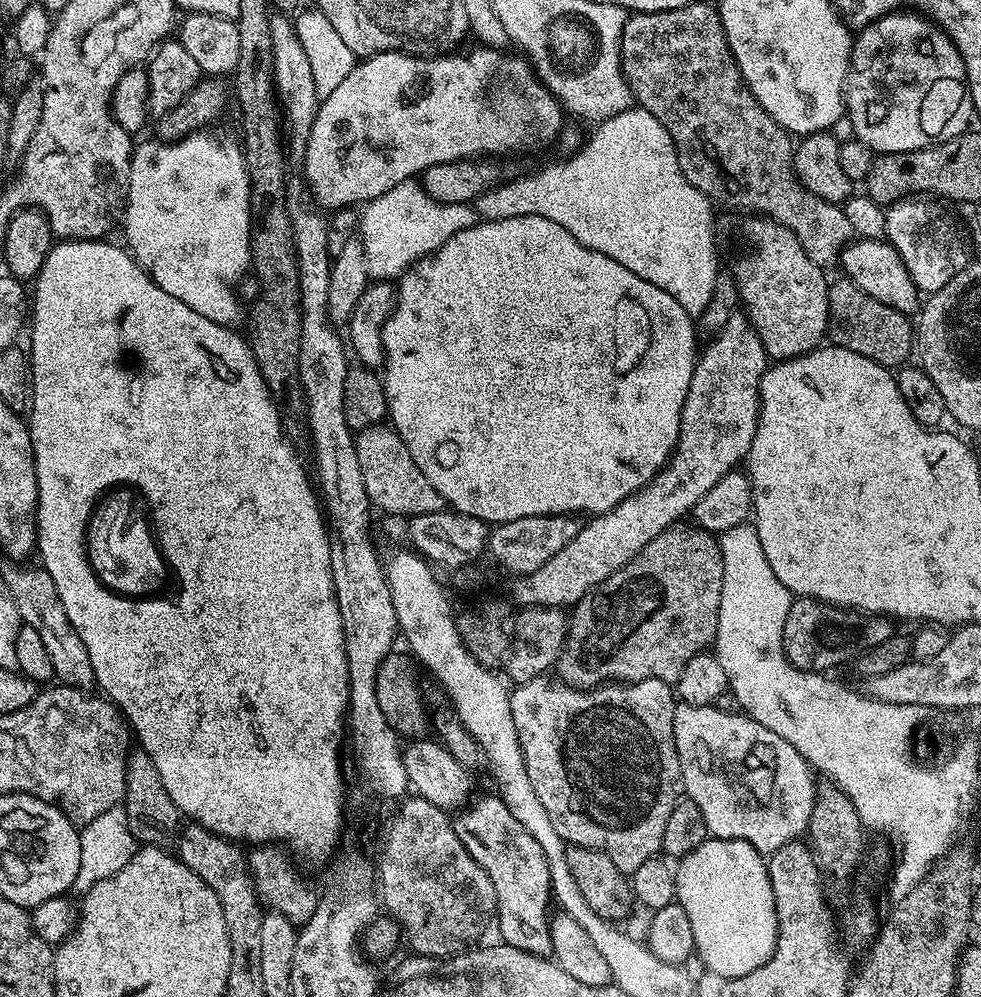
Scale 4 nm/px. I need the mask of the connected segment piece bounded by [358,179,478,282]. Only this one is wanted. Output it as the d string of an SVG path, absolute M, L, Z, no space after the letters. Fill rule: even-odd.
M415 179L402 182L363 205L358 232L366 250L368 275L376 282L395 281L419 260L424 260L450 242L454 234L477 222L476 210L471 203L443 204L426 194L423 183Z

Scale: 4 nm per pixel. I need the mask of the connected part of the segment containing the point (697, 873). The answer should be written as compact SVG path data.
M707 838L697 849L679 859L675 865L676 899L690 918L694 930L696 953L706 962L707 971L720 976L721 981L733 980L758 970L774 954L776 940L780 937L774 890L770 884L765 853L754 850L745 840L717 840Z

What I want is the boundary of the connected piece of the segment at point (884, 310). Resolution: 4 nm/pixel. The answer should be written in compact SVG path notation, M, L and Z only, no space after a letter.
M833 279L828 286L827 339L835 347L854 350L854 354L862 354L889 370L907 365L908 355L914 352L913 321L905 313L887 308L878 298L870 298L852 280L839 279Z

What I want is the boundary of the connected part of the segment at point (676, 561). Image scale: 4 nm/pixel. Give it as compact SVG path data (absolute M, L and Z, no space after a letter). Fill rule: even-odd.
M695 526L667 528L626 566L587 592L571 609L568 637L555 671L572 688L599 688L601 684L637 684L643 680L674 682L686 662L713 647L718 630L718 610L722 598L722 554L713 533Z

